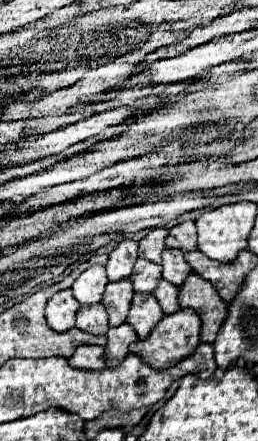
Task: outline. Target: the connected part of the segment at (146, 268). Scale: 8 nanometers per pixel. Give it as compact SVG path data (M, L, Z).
M137 259L135 269L133 269L133 277L131 283L135 287L137 293L153 293L155 287L161 281L161 267L153 265L151 261L145 259Z

